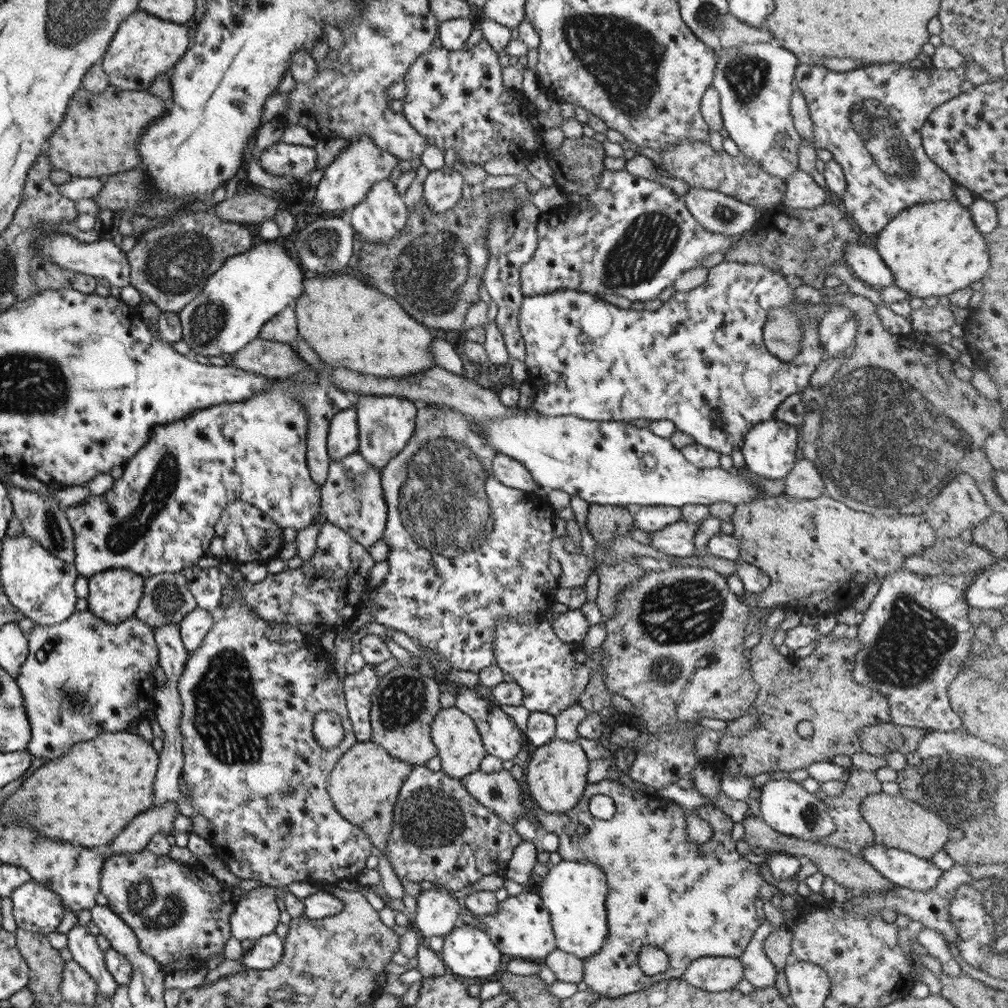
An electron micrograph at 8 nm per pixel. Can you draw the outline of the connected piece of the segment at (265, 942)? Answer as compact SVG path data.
M275 933L262 936L254 942L250 950L244 951L241 962L250 972L273 968L281 962L284 952L284 940Z

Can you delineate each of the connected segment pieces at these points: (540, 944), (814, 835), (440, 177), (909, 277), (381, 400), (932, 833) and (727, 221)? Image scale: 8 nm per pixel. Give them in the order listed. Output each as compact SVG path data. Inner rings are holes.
M523 891L516 896L508 896L502 902L499 901L497 909L491 915L477 916L489 941L499 950L499 953L509 956L511 959L522 961L543 961L554 949L554 934L551 929L548 911L542 906L538 894Z
M771 779L762 786L759 791L759 813L765 824L775 832L798 839L818 842L821 837L827 837L835 831L835 824L827 814L825 804L816 798L814 793L805 791L801 784L787 779Z
M441 167L426 174L422 184L422 197L435 214L454 206L460 198L463 177L454 169Z
M955 198L905 208L876 234L873 247L891 269L893 285L907 292L909 298L947 296L980 280L989 268L984 235L977 231L968 208L960 206Z
M360 396L354 409L357 414L357 451L376 470L382 470L394 456L407 445L414 432L415 404L395 396Z
M883 792L867 795L859 804L859 813L867 825L873 831L873 840L877 844L883 844L889 848L896 848L922 859L929 859L948 841L948 833L950 832L947 822L939 815L928 811L925 807L906 799L901 794L888 795Z
M689 188L683 196L683 203L688 212L695 218L703 228L715 234L724 236L740 235L743 231L750 228L752 223L759 222L761 213L764 209L751 207L745 202L739 202L731 196L725 196L717 190L705 190L703 188Z

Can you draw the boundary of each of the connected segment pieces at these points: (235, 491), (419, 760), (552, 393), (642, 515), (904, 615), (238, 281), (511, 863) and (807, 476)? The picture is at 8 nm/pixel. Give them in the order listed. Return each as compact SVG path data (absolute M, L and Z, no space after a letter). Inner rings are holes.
M311 366L307 370L289 374L279 379L279 384L275 384L275 388L267 390L267 392L259 392L259 396L252 397L243 402L227 402L211 406L210 408L197 409L185 419L176 420L167 425L154 427L152 436L147 444L141 447L132 458L122 467L123 474L121 478L111 485L111 489L107 490L101 496L88 495L84 502L77 505L64 507L63 511L67 518L72 531L73 542L73 562L78 576L89 578L91 575L103 572L109 569L127 569L128 571L140 574L145 579L147 577L158 575L159 573L177 573L185 567L195 565L197 560L202 556L207 555L208 547L211 543L211 538L214 536L214 526L217 519L221 516L221 511L227 506L227 503L232 500L239 499L243 502L253 505L269 515L269 518L281 526L281 529L293 528L296 531L307 529L317 518L320 512L320 486L315 484L309 477L309 472L306 464L306 413L294 398L295 389L303 389L303 387L311 387L311 385L320 384L319 376Z
M416 664L389 670L370 696L370 740L387 754L405 763L423 765L437 754L429 736L433 717L439 712L439 682Z
M721 261L708 269L707 278L701 285L687 291L675 291L669 300L662 301L661 307L655 311L645 309L621 309L597 295L587 292L577 292L577 290L563 290L549 292L549 294L537 294L531 297L524 297L519 307L519 330L521 338L525 344L525 368L529 377L529 386L535 390L535 399L531 408L533 412L542 416L575 416L583 420L594 421L615 421L627 423L635 419L650 421L669 420L678 432L687 434L693 438L695 443L699 443L704 448L714 452L729 455L733 450L740 450L743 443L743 434L747 433L755 424L774 419L775 410L793 394L801 393L808 386L809 378L815 368L823 360L823 345L817 337L818 322L811 316L809 311L805 311L803 302L799 302L789 284L785 281L785 276L777 270L761 264L747 264L733 261ZM771 308L789 308L795 316L801 320L801 344L799 353L789 362L777 359L763 345L762 326L767 320L767 310Z
M643 506L632 508L633 522L643 532L655 532L679 520L680 507Z
M902 566L887 572L880 580L877 593L857 622L856 638L861 646L855 652L851 676L857 684L868 686L874 692L885 695L887 704L889 702L888 710L903 710L888 712L888 722L899 726L923 728L929 732L953 732L961 727L959 716L949 708L946 689L965 665L971 642L974 642L975 626L967 620L967 613L968 606L963 600L963 588L953 588L945 582L943 576L909 572Z
M256 240L245 252L229 256L223 264L207 277L199 294L190 298L188 304L178 312L181 322L181 337L192 349L187 355L195 353L208 356L233 354L241 350L247 343L258 337L259 331L265 322L283 310L287 305L295 304L295 299L303 294L303 280L306 274L300 268L299 262L293 260L291 254L283 248L283 244Z
M521 840L521 843L513 849L513 854L507 861L504 879L512 880L521 885L525 889L530 888L530 874L533 865L537 860L539 847L535 847L535 843L527 840Z
M797 459L783 479L783 494L796 499L814 499L824 494L824 485L815 466L806 459Z

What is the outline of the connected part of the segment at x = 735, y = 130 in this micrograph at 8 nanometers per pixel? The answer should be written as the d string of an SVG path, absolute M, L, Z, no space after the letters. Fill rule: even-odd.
M774 42L739 43L727 49L717 49L712 56L715 65L710 87L714 88L719 96L721 120L727 136L735 142L739 153L755 160L767 173L783 179L783 182L787 181L791 178L791 173L799 169L797 148L801 138L795 132L793 120L789 116L789 97L795 90L793 72L800 60Z

